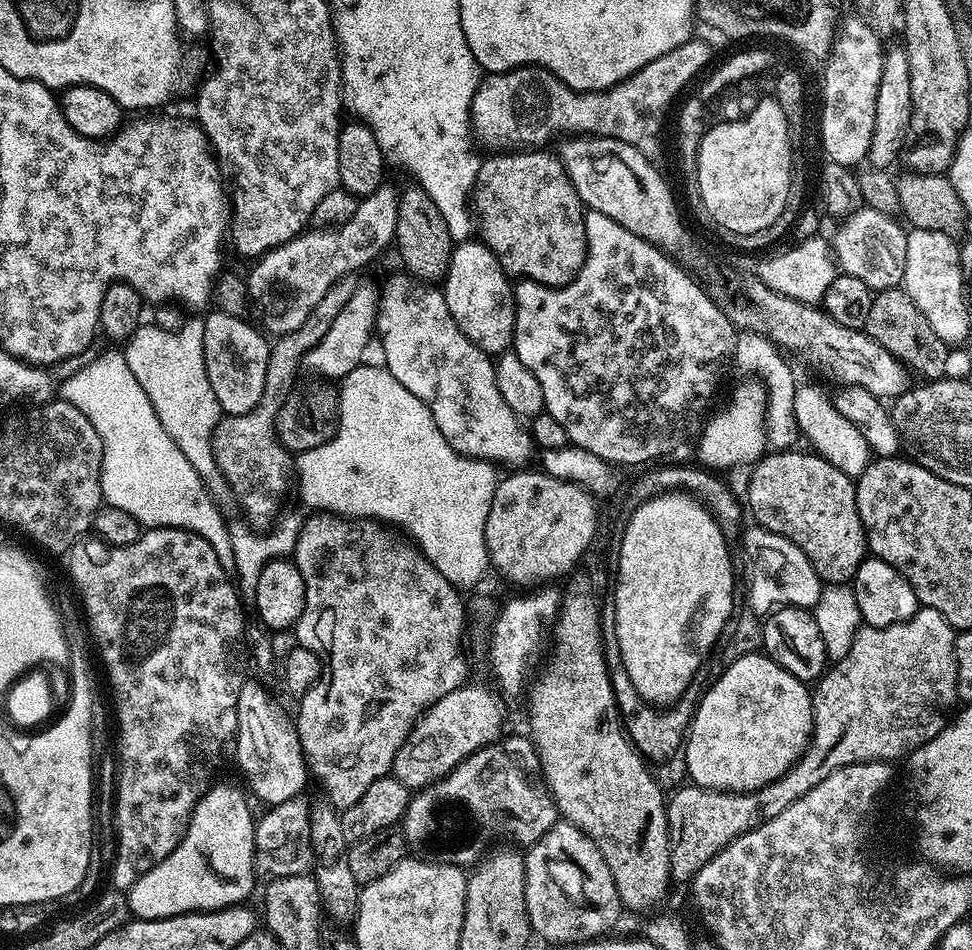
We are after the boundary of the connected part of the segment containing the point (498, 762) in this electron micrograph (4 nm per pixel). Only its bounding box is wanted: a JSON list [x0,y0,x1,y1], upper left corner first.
[402,735,558,869]

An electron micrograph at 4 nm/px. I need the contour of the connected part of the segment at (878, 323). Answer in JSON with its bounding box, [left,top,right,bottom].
[862,287,949,381]

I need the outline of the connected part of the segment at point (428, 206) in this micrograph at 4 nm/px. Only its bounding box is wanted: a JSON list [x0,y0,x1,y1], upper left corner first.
[394,186,454,282]

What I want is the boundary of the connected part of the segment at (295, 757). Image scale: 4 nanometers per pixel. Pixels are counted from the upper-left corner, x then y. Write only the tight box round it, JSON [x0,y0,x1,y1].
[234,679,310,806]

